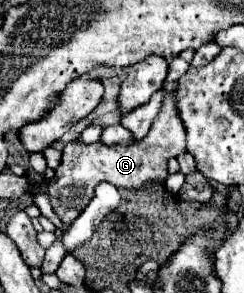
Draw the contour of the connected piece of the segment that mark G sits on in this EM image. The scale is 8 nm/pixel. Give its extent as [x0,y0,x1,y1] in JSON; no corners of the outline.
[46,91,186,225]

